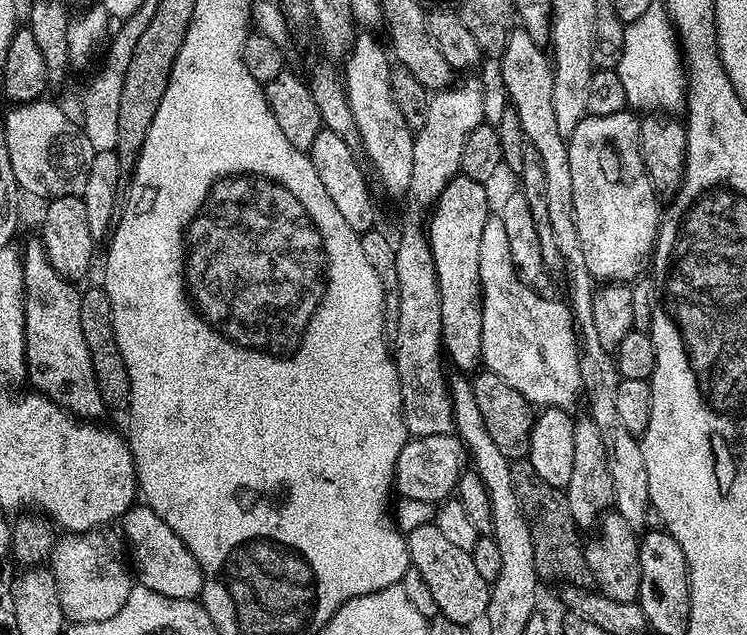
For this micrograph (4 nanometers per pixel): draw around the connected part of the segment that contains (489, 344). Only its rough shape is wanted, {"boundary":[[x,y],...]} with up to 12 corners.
{"boundary":[[492,296],[485,369],[533,406],[581,399],[567,303]]}

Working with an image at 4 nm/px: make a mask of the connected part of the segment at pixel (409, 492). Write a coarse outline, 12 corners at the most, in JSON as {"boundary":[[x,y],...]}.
{"boundary":[[436,432],[409,439],[394,488],[435,505],[457,491],[465,446]]}

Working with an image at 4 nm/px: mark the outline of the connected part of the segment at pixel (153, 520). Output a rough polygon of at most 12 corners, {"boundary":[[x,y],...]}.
{"boundary":[[147,504],[122,518],[139,583],[195,599],[204,575]]}

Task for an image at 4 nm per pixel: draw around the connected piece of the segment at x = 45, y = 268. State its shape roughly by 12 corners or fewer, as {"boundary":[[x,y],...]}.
{"boundary":[[22,247],[26,380],[77,418],[106,405],[81,293]]}

